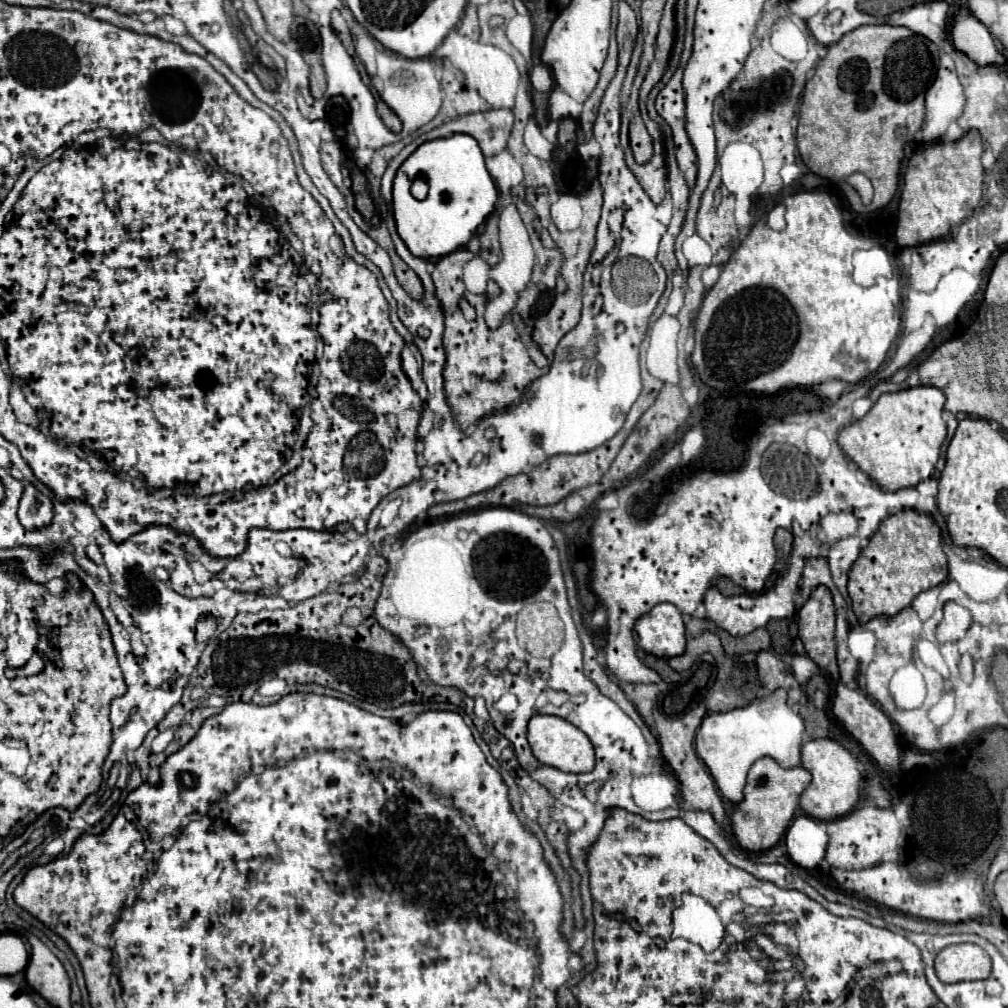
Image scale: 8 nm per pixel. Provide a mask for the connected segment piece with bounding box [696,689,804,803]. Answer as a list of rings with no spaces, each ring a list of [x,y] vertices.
[[[776,689],[766,697],[754,699],[746,707],[706,715],[696,731],[696,753],[706,763],[720,793],[732,803],[740,803],[744,799],[742,791],[746,785],[746,775],[758,759],[772,757],[784,769],[792,769],[800,763],[802,733],[802,717],[788,707],[786,691]]]

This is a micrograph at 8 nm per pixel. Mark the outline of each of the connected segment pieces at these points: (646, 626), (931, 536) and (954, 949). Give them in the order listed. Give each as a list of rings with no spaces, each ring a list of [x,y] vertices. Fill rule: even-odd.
[[[660,603],[642,615],[634,627],[638,645],[658,657],[676,657],[686,649],[684,621],[672,603]]]
[[[906,509],[886,517],[872,535],[866,549],[850,569],[848,595],[854,613],[864,625],[874,615],[896,615],[906,609],[916,595],[938,587],[948,577],[948,561],[942,551],[940,527],[932,517],[922,517],[914,509]]]
[[[956,943],[944,947],[936,959],[934,969],[940,981],[958,983],[958,981],[976,981],[990,975],[992,963],[988,953],[972,943]]]

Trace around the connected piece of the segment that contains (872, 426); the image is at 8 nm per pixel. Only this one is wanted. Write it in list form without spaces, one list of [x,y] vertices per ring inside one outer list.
[[[910,387],[898,393],[884,393],[874,403],[874,407],[858,421],[850,423],[838,433],[838,445],[844,453],[884,491],[896,491],[904,487],[914,487],[918,481],[932,477],[934,465],[940,457],[940,447],[946,439],[946,423],[942,419],[944,393],[936,387]]]

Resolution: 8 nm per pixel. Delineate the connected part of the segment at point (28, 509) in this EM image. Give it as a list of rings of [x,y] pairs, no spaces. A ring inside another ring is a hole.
[[[26,485],[24,495],[20,499],[20,509],[18,509],[18,519],[24,529],[34,531],[50,525],[54,517],[52,511],[52,501],[42,495],[34,485]]]

